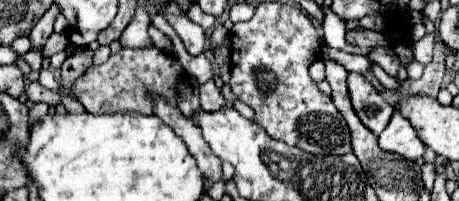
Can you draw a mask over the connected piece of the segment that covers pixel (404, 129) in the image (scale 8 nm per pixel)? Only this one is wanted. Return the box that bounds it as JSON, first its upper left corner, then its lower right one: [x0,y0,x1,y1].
[378,113,426,161]

